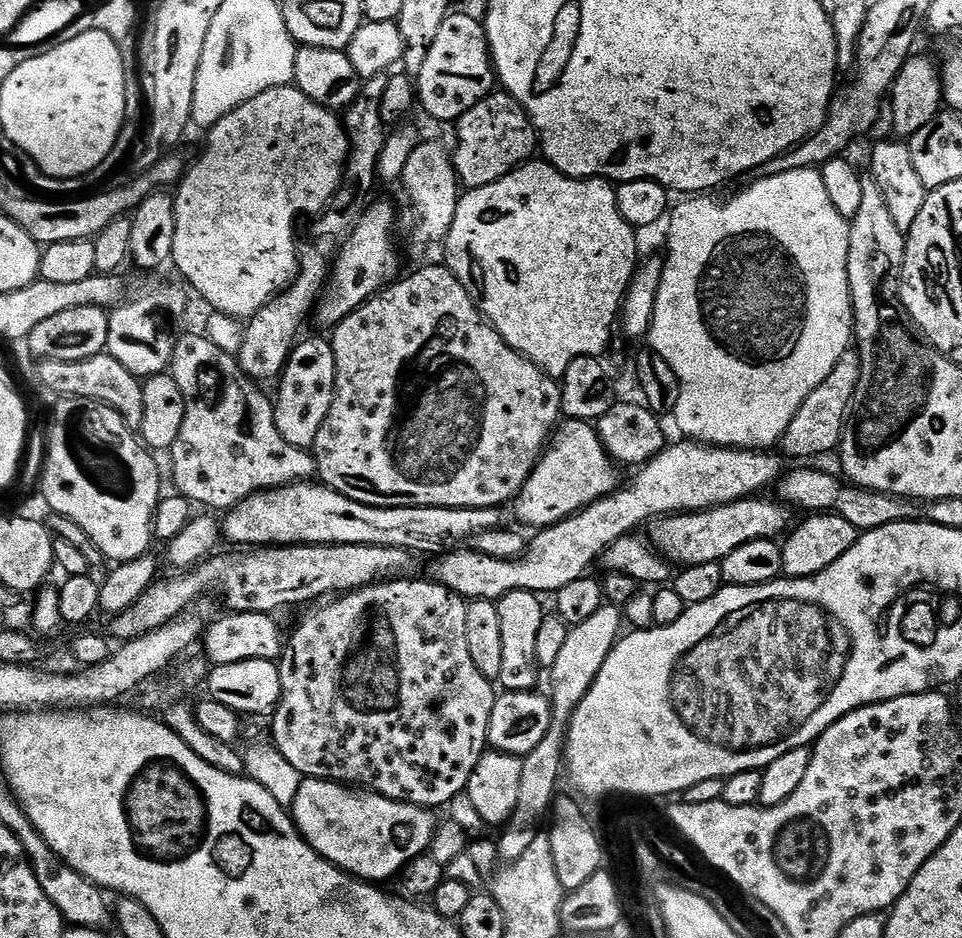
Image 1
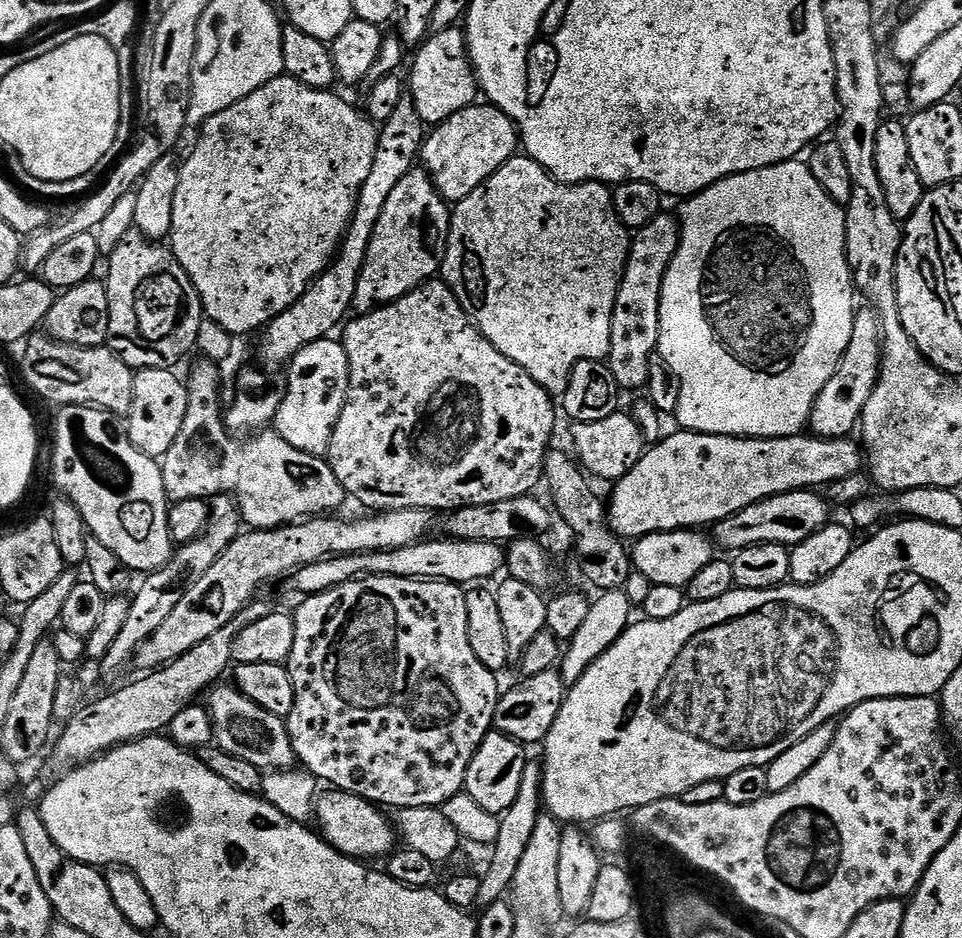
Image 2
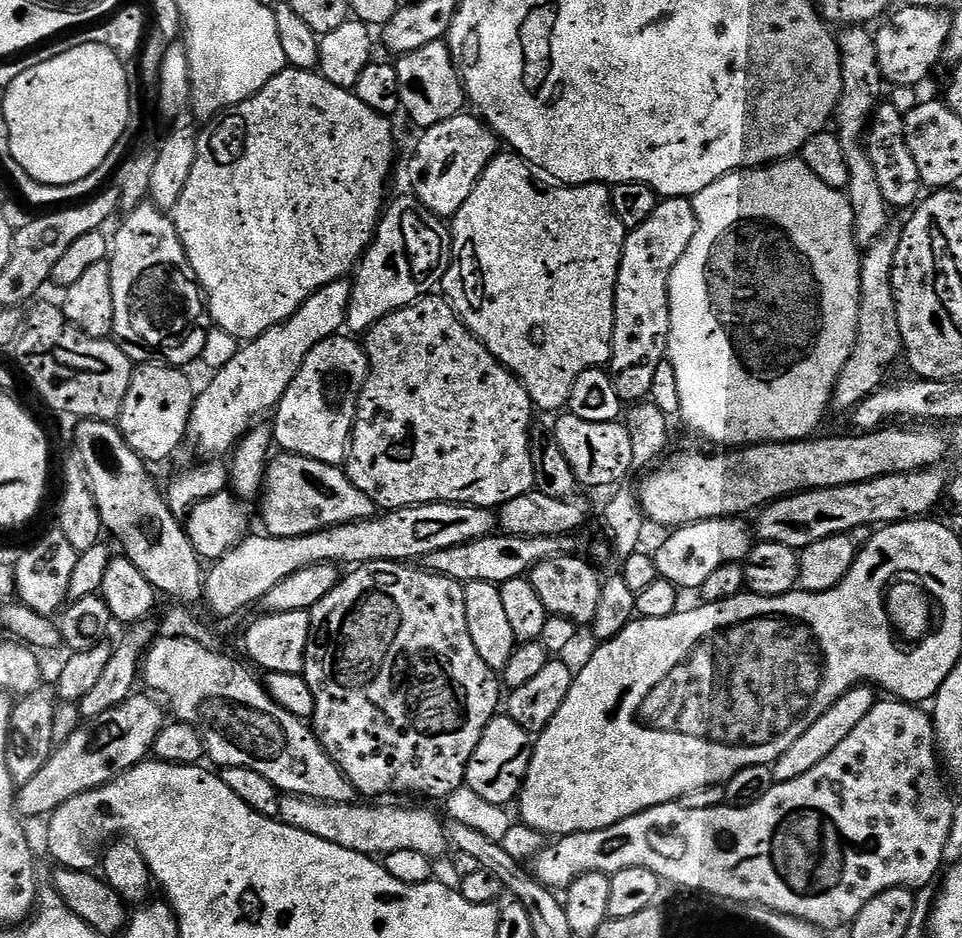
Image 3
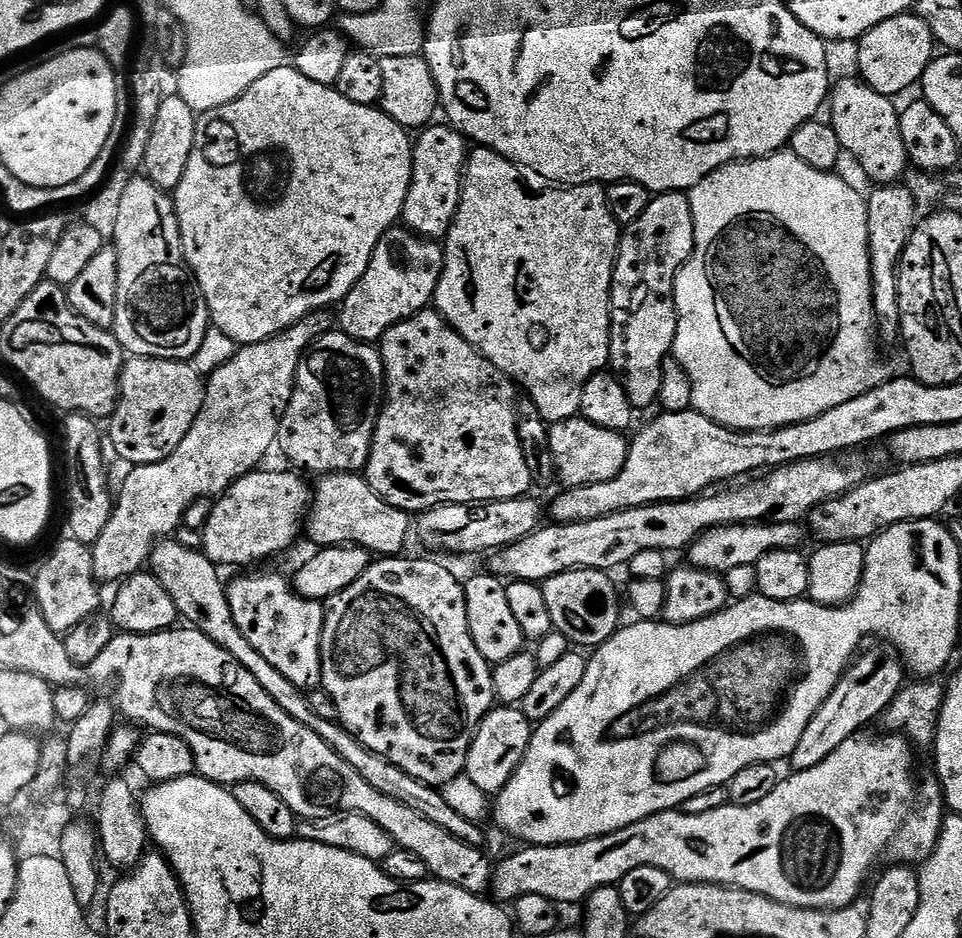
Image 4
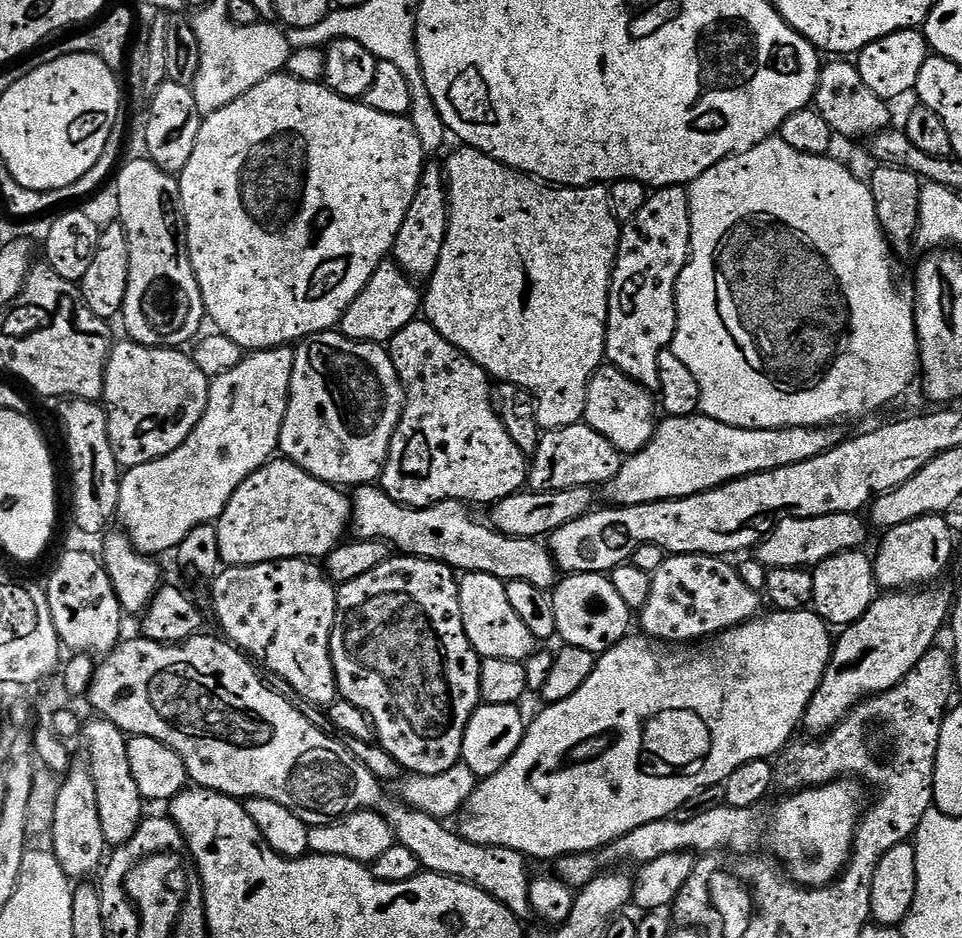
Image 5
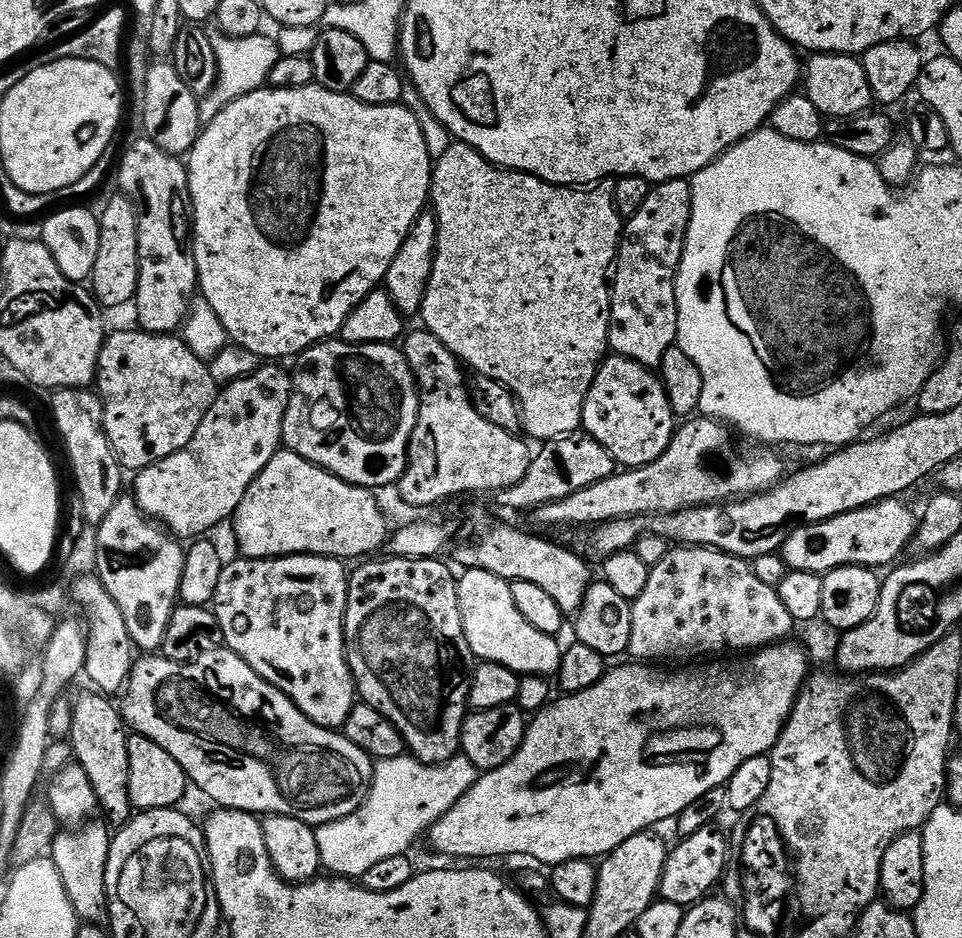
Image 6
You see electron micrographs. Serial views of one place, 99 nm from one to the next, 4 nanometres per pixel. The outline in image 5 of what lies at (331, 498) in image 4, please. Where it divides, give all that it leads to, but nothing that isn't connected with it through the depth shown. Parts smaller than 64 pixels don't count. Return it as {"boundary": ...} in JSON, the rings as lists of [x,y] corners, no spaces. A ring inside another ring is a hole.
{"boundary":[[[362,484],[355,489],[351,497],[352,523],[351,531],[357,540],[385,540],[397,553],[406,556],[419,556],[422,560],[436,560],[446,564],[457,573],[481,572],[490,574],[502,581],[525,580],[539,588],[553,589],[558,583],[558,569],[552,553],[539,539],[527,540],[517,536],[502,534],[491,523],[475,520],[469,509],[459,500],[444,500],[430,508],[407,508],[404,504],[394,502],[384,493],[384,489],[376,484]]]}

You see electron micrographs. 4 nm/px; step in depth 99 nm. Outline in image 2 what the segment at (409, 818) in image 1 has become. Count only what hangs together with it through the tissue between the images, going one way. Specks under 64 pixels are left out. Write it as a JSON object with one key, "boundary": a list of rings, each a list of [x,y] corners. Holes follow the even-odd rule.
{"boundary":[[[328,790],[328,793],[321,800],[319,797],[314,804],[314,820],[315,823],[320,823],[319,831],[325,841],[333,844],[342,854],[365,862],[372,862],[375,856],[387,857],[397,847],[397,829],[393,821],[384,816],[387,816],[385,809],[370,803],[369,800],[363,800],[360,796],[339,790]]]}

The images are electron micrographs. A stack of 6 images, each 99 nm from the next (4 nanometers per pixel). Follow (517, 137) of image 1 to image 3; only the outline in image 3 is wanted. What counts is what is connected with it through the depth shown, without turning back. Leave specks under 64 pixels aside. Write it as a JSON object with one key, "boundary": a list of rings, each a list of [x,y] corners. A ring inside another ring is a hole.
{"boundary":[[[461,114],[454,118],[446,118],[446,122],[438,122],[438,126],[430,126],[419,133],[420,141],[412,152],[412,161],[408,164],[408,180],[412,183],[411,195],[416,197],[426,210],[430,210],[441,218],[451,218],[458,214],[458,210],[470,198],[470,190],[478,182],[478,178],[486,170],[486,166],[498,154],[498,137],[479,115]]]}

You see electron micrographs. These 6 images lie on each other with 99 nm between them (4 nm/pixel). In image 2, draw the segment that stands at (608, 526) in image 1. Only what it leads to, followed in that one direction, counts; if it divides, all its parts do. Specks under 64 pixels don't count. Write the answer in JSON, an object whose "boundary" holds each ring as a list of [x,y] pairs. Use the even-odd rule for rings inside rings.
{"boundary":[[[676,430],[673,436],[665,438],[661,444],[656,444],[647,449],[644,457],[639,460],[634,466],[634,470],[630,470],[630,474],[626,474],[621,480],[615,481],[612,492],[612,504],[607,505],[608,523],[621,538],[639,538],[646,534],[654,534],[655,532],[677,532],[679,528],[689,530],[700,530],[708,524],[715,526],[718,521],[730,518],[734,514],[738,514],[738,510],[746,510],[746,506],[754,506],[754,502],[762,502],[771,496],[778,494],[786,494],[787,492],[803,492],[805,490],[820,490],[823,489],[823,484],[836,484],[839,480],[848,480],[855,474],[859,468],[865,463],[866,456],[862,451],[859,443],[855,444],[855,439],[845,438],[842,440],[827,440],[821,436],[811,434],[801,434],[798,436],[783,436],[782,438],[766,438],[760,439],[759,436],[719,436],[718,434],[706,434],[705,432],[689,432],[687,430]]]}

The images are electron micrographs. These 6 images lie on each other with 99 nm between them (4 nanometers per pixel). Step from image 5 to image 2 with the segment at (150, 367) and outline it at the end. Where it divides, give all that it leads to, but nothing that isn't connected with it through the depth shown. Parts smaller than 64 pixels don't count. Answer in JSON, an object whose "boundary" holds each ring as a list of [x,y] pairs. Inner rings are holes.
{"boundary":[[[171,368],[142,369],[132,377],[134,394],[126,427],[130,442],[147,456],[163,458],[166,455],[170,446],[174,446],[178,430],[182,430],[182,422],[188,413],[188,385],[175,374]]]}

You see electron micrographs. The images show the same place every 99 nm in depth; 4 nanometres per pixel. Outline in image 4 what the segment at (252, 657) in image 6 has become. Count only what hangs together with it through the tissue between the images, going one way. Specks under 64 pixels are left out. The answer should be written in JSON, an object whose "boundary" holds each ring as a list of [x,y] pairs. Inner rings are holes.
{"boundary":[[[260,572],[257,576],[240,576],[237,580],[228,580],[228,601],[242,630],[246,642],[274,666],[298,689],[316,690],[321,687],[320,643],[324,629],[325,605],[319,600],[307,600],[296,592],[293,581],[276,572]]]}

